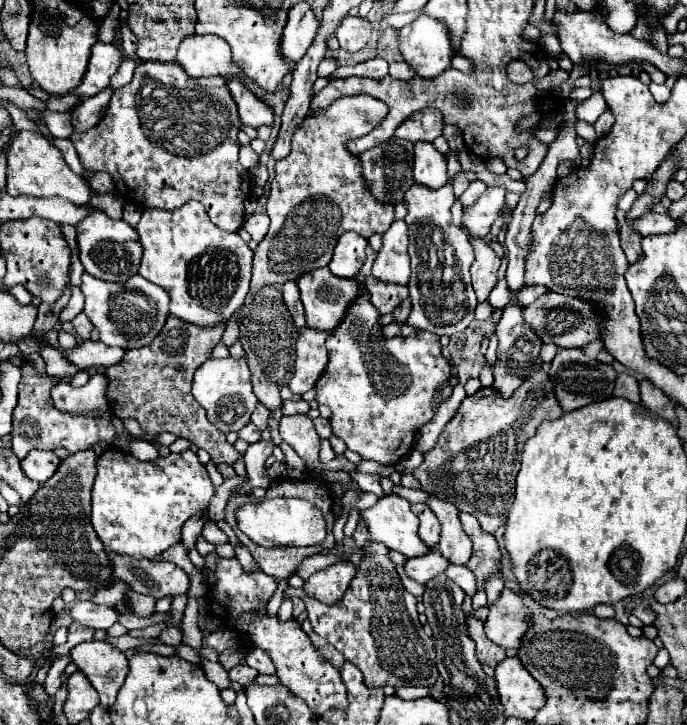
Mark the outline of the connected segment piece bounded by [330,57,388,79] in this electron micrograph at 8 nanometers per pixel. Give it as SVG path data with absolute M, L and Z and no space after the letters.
M374 57L370 61L364 61L364 63L358 63L354 67L338 67L330 79L336 79L336 77L348 77L348 75L362 75L362 77L374 77L374 79L380 79L388 73L388 63L380 57Z

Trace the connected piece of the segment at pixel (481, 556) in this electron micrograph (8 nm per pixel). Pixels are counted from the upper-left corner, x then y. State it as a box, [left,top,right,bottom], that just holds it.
[460,513,502,609]

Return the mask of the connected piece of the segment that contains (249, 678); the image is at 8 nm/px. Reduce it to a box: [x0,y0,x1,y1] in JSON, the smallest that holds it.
[228,665,258,685]

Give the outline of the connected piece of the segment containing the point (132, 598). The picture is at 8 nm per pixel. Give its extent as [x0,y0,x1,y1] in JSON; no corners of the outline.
[128,591,156,617]

